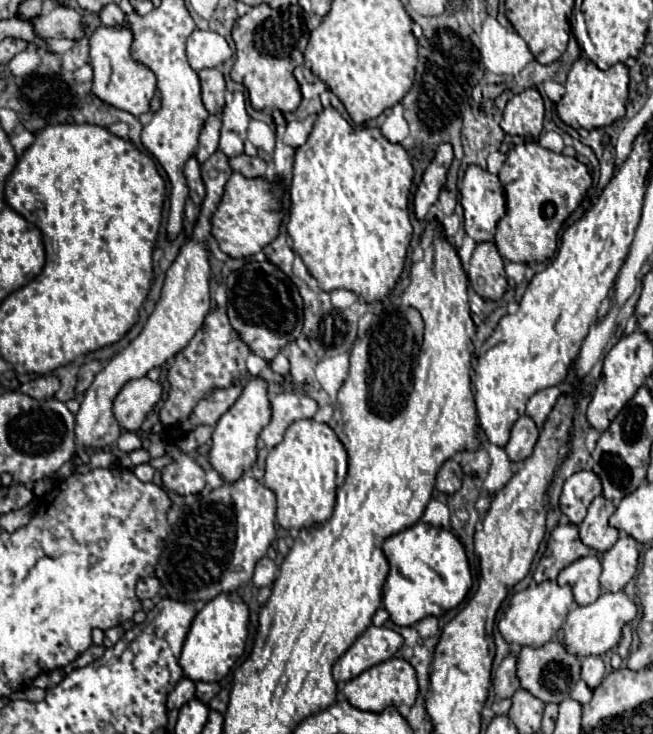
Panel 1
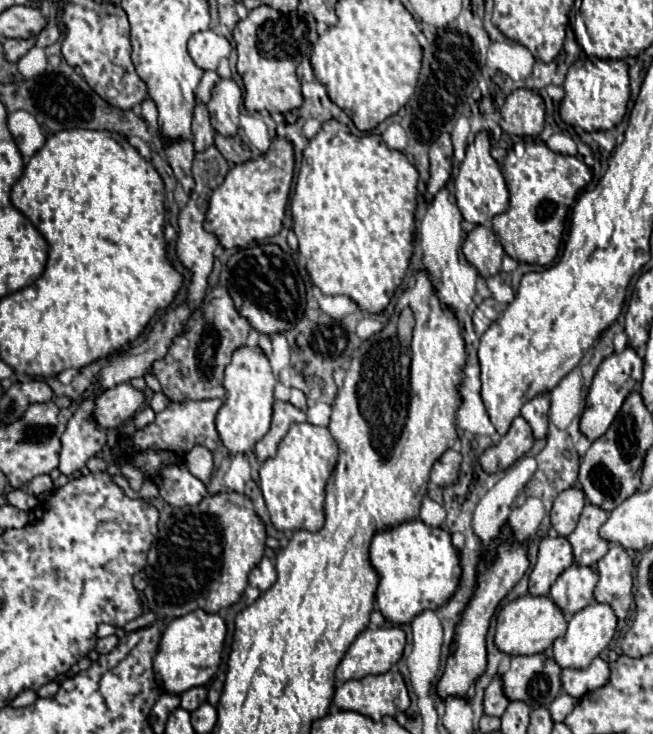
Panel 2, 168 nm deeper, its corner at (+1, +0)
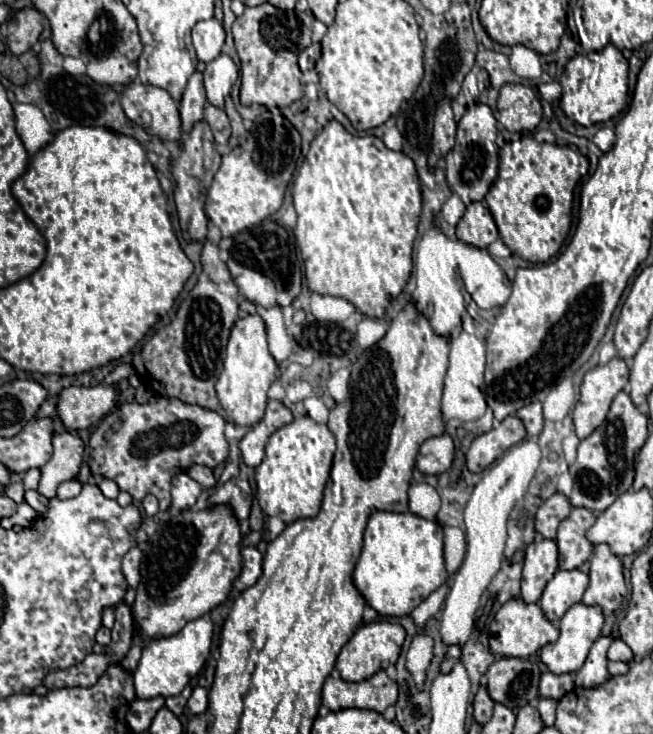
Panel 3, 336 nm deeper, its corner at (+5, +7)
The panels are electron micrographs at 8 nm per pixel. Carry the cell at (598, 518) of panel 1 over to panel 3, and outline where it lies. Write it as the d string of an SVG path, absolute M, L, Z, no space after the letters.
M572 507L570 515L560 523L560 527L558 527L558 537L556 537L558 551L560 551L560 569L576 569L576 567L580 567L584 561L590 559L590 555L592 555L592 551L594 551L594 545L586 539L586 531L590 529L592 521L596 521L596 515L594 515L590 509Z

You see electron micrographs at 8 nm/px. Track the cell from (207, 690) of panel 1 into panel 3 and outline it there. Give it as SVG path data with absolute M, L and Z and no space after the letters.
M186 685L184 687L184 691L180 693L180 695L174 695L174 697L166 697L166 707L174 713L174 715L182 715L182 711L184 711L184 705L186 705L186 701L188 701L188 697L190 697L190 693L192 693L192 687L190 685Z

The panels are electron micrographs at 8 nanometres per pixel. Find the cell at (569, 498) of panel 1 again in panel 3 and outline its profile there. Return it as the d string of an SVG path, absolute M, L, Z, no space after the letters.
M554 493L536 511L536 517L534 517L536 531L548 539L554 539L560 521L564 521L564 517L568 517L570 509L572 509L572 503L568 501L568 497L562 493Z

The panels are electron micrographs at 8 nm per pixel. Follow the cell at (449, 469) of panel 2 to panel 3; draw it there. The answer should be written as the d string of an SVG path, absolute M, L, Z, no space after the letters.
M440 435L426 439L420 447L420 453L416 457L416 469L420 469L424 475L440 475L450 469L454 459L454 443L450 435Z

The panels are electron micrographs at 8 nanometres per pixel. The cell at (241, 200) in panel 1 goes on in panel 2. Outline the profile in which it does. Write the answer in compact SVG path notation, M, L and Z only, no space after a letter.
M272 136L268 152L236 164L212 192L204 228L214 232L224 248L244 248L280 232L294 178L294 146L284 136Z

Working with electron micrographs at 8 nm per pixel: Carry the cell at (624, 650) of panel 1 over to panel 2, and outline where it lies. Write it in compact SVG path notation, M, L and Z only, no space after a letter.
M612 544L604 558L598 560L598 584L594 600L610 604L618 620L626 618L632 602L632 558L620 544Z

